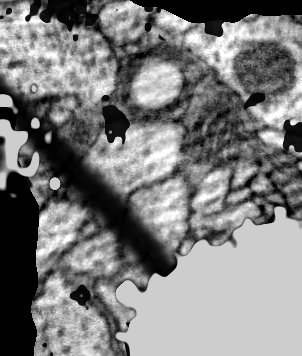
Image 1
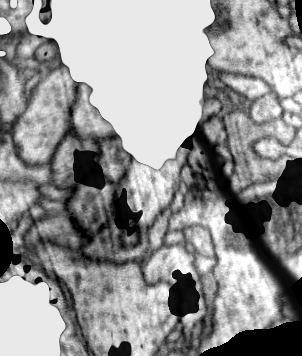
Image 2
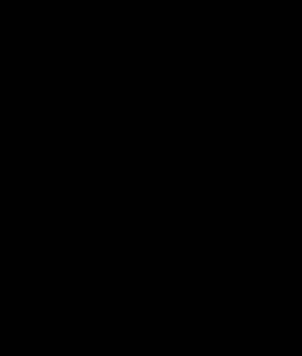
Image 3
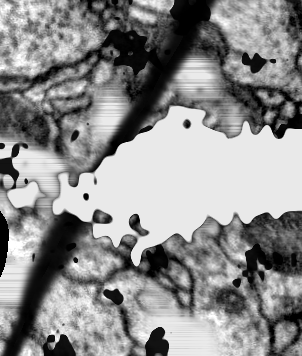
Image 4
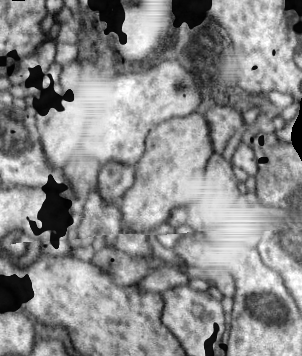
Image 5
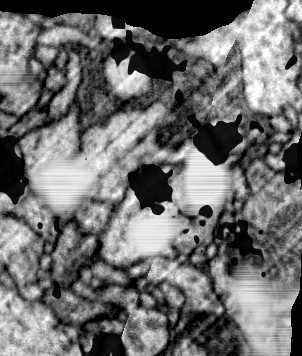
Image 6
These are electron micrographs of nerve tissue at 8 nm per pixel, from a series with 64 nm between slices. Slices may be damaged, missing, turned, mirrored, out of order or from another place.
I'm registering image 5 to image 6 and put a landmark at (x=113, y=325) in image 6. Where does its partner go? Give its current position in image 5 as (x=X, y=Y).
(x=182, y=278)

